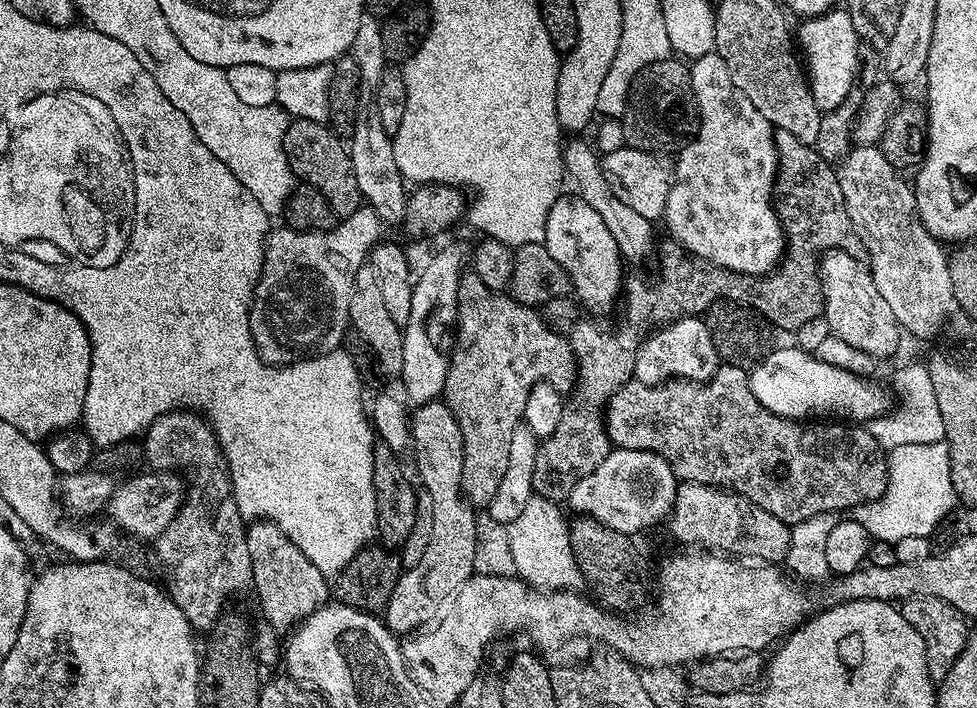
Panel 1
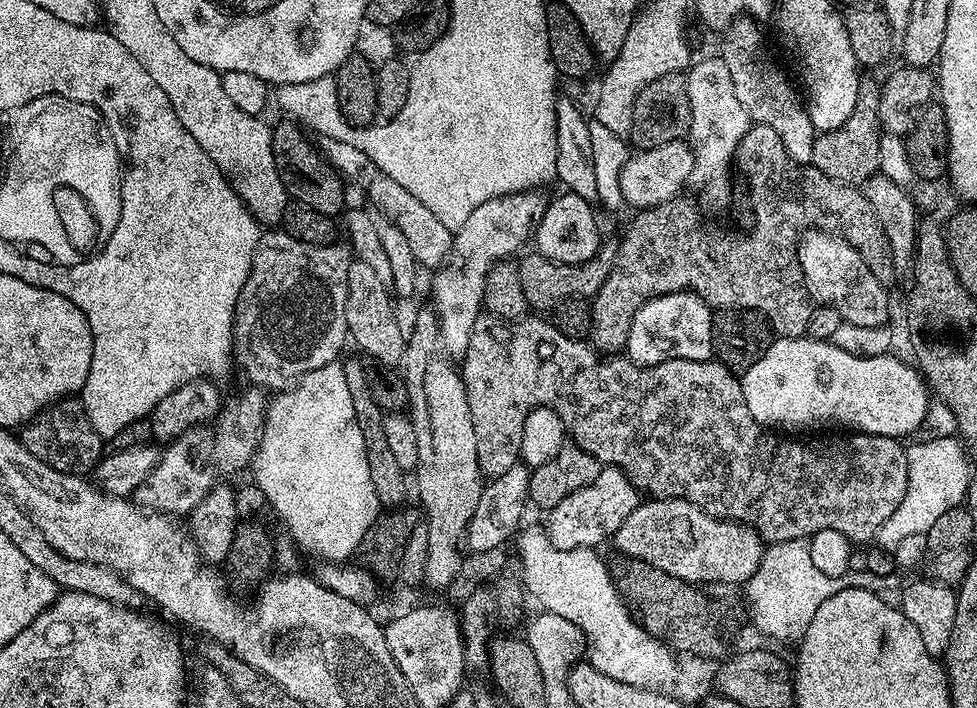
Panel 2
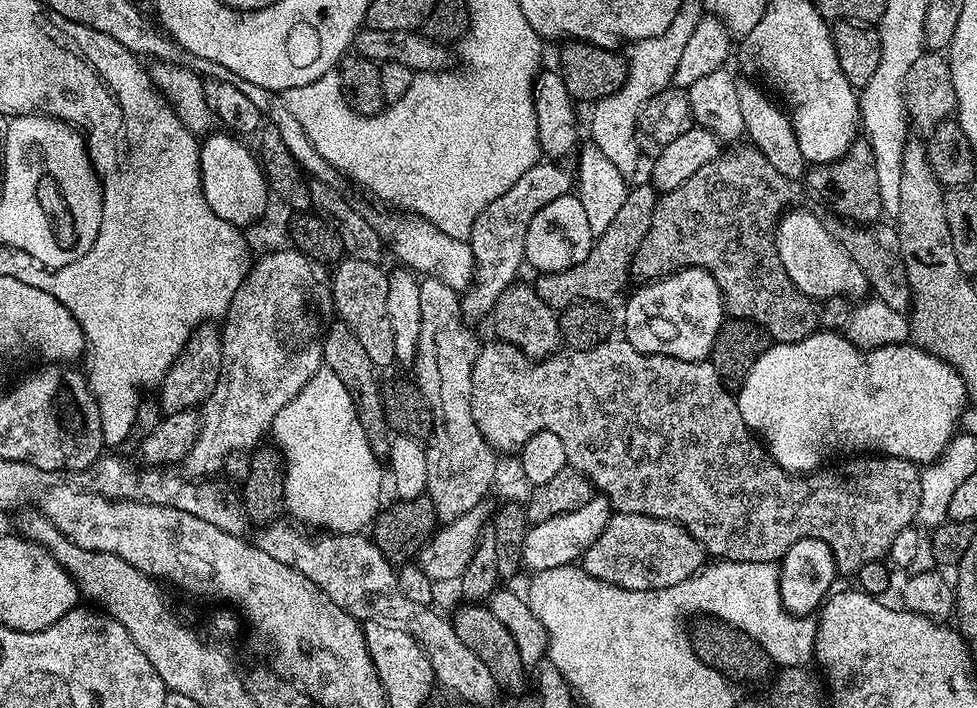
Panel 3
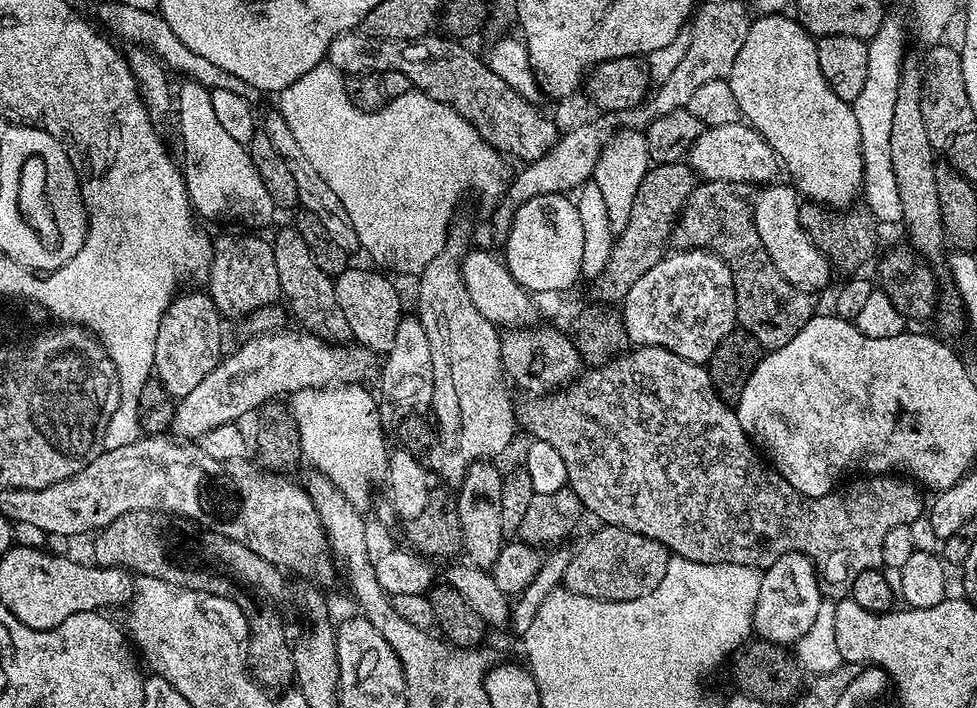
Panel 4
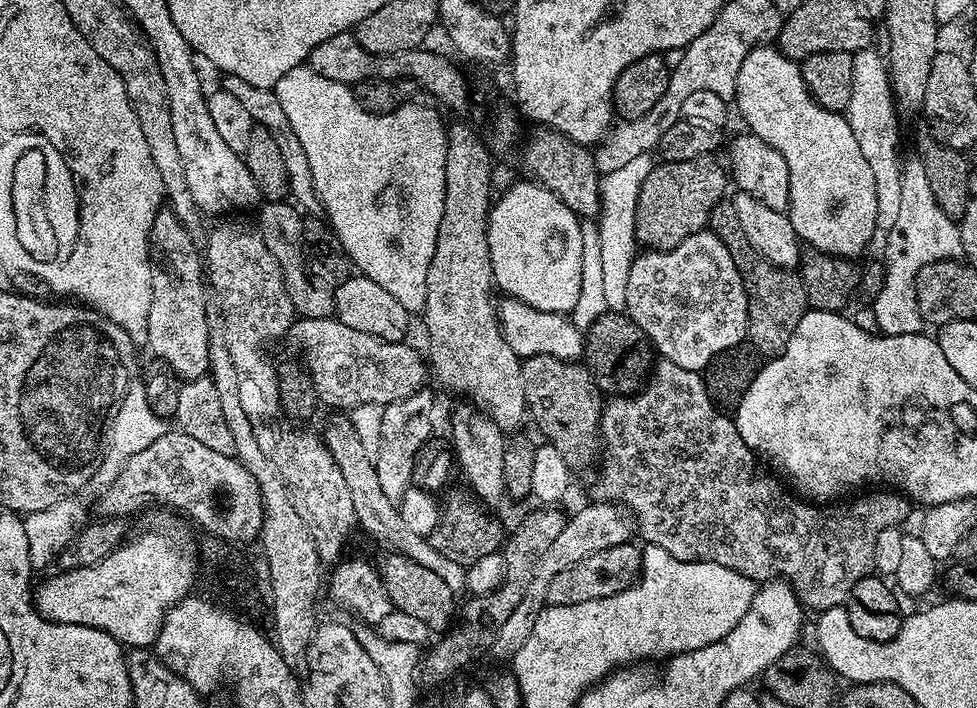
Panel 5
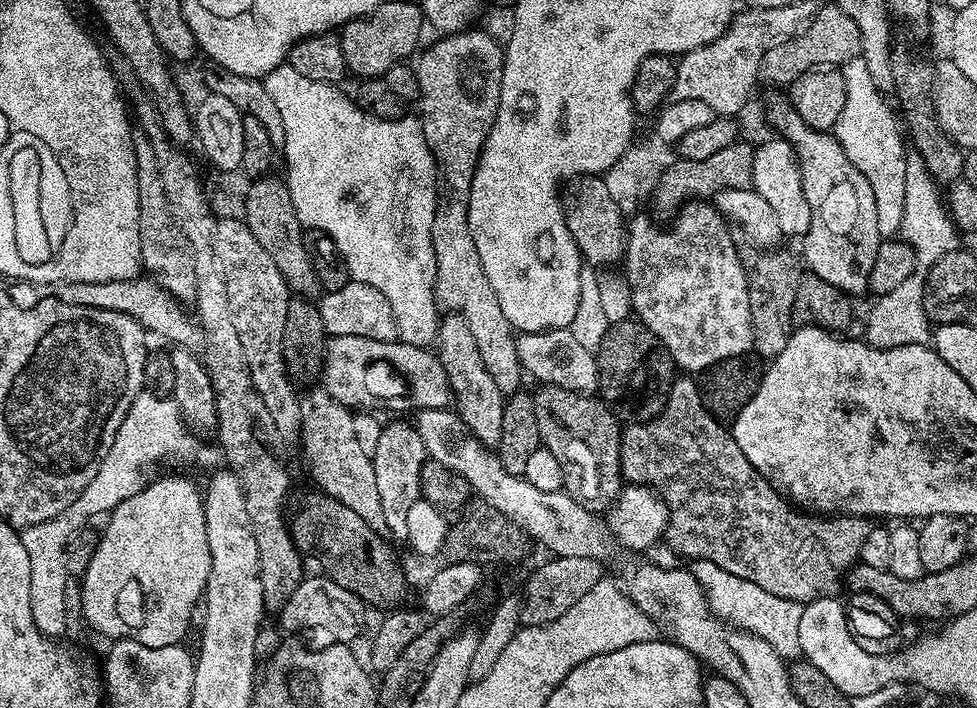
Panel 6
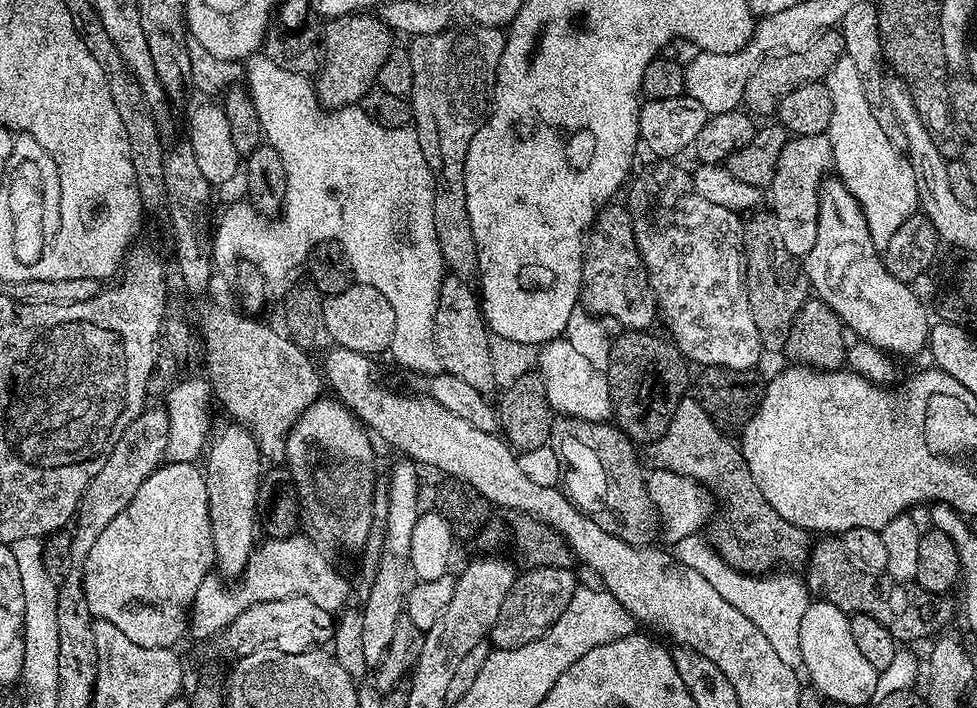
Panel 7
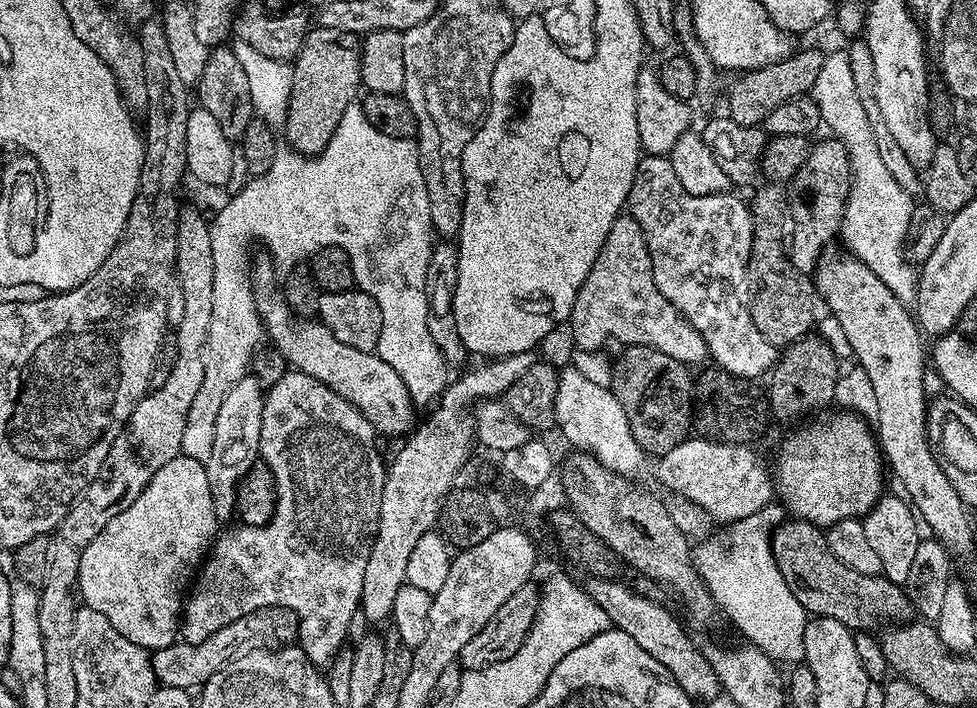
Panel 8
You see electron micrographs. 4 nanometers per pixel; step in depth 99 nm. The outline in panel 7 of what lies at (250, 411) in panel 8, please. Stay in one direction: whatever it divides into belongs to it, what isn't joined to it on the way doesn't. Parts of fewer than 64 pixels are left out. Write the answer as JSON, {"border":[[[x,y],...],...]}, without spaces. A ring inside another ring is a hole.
{"border":[[[231,427],[213,442],[212,449],[210,449],[210,444],[206,459],[202,464],[202,471],[210,510],[210,530],[216,551],[215,567],[221,577],[240,578],[246,570],[252,549],[258,544],[258,539],[256,540],[256,528],[258,532],[256,491],[259,490],[262,479],[262,473],[260,473],[262,457],[256,440],[247,427]]]}

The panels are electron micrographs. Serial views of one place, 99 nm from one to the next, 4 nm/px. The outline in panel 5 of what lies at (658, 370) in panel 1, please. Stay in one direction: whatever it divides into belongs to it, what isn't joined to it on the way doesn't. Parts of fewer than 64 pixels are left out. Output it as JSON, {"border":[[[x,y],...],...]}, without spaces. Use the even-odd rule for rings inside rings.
{"border":[[[711,230],[695,232],[665,252],[641,251],[630,266],[630,282],[626,282],[626,315],[643,330],[663,359],[699,373],[715,356],[748,340],[748,295],[740,271],[728,247]]]}

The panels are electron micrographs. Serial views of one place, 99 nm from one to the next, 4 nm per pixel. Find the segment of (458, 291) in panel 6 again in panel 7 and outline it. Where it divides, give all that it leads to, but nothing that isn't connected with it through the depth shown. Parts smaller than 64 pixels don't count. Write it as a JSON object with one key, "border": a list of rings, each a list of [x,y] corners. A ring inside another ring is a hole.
{"border":[[[469,27],[467,30],[449,30],[417,36],[407,45],[410,66],[414,66],[414,86],[410,103],[414,130],[418,134],[420,155],[428,159],[428,171],[434,181],[434,230],[436,247],[442,254],[447,271],[465,278],[471,277],[478,268],[478,254],[474,242],[474,230],[470,230],[470,214],[466,210],[464,189],[464,159],[470,142],[480,129],[490,111],[490,97],[496,86],[496,67],[502,58],[505,33],[498,28]]]}

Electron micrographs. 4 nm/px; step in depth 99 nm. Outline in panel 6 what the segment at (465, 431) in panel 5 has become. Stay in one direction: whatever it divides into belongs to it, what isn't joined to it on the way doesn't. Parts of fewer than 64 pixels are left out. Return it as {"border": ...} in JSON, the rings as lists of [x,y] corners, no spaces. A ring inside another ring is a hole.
{"border":[[[462,314],[445,315],[439,321],[435,343],[440,344],[438,355],[446,370],[446,378],[450,378],[456,415],[485,448],[495,449],[502,434],[502,410],[506,393],[498,390],[498,382],[494,382],[490,370],[486,370],[486,362],[482,362],[478,342],[474,342],[474,334],[470,330],[470,322],[466,322]]]}

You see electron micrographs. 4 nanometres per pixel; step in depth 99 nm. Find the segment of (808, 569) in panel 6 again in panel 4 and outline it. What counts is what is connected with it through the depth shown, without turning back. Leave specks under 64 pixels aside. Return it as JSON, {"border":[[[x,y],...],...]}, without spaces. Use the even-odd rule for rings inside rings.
{"border":[[[636,346],[627,354],[621,354],[609,360],[607,364],[589,367],[583,373],[584,376],[584,412],[576,401],[576,396],[569,390],[559,394],[548,394],[543,398],[532,398],[528,405],[518,412],[518,424],[521,429],[529,432],[529,437],[538,440],[552,440],[560,427],[576,428],[580,419],[584,416],[584,429],[580,432],[580,440],[559,441],[558,447],[564,453],[566,470],[568,471],[567,487],[584,502],[585,509],[600,519],[604,526],[618,526],[627,532],[642,534],[646,538],[654,538],[668,547],[681,560],[693,560],[703,564],[737,564],[738,566],[750,566],[757,570],[769,568],[775,560],[787,552],[802,552],[812,559],[816,565],[817,573],[825,585],[832,588],[851,589],[854,578],[862,574],[862,570],[880,568],[883,565],[882,541],[886,539],[886,533],[894,530],[894,526],[906,524],[915,525],[915,520],[921,519],[926,508],[926,500],[919,496],[917,485],[911,479],[900,474],[868,474],[865,480],[856,480],[848,488],[845,496],[839,496],[836,490],[827,492],[825,496],[803,496],[794,486],[782,478],[782,474],[772,467],[771,463],[758,451],[757,445],[748,439],[742,430],[740,420],[736,416],[735,407],[729,406],[714,390],[712,379],[704,364],[696,364],[693,360],[682,358],[665,348],[658,346]]]}

